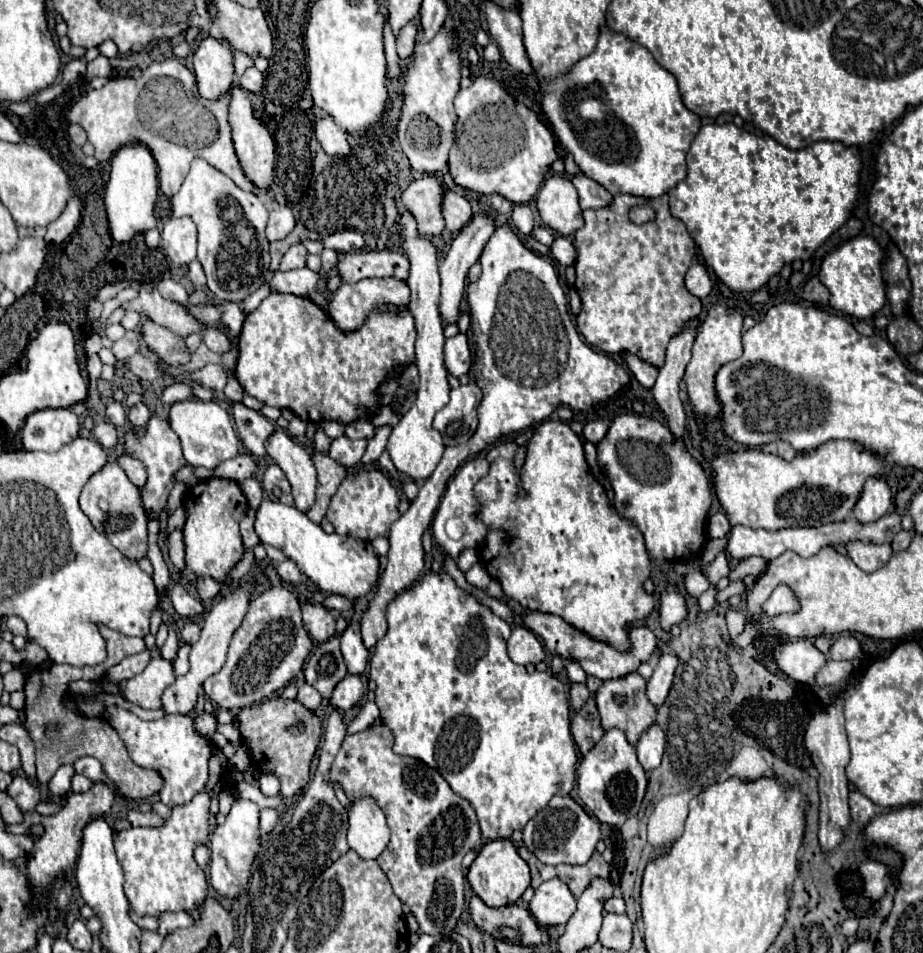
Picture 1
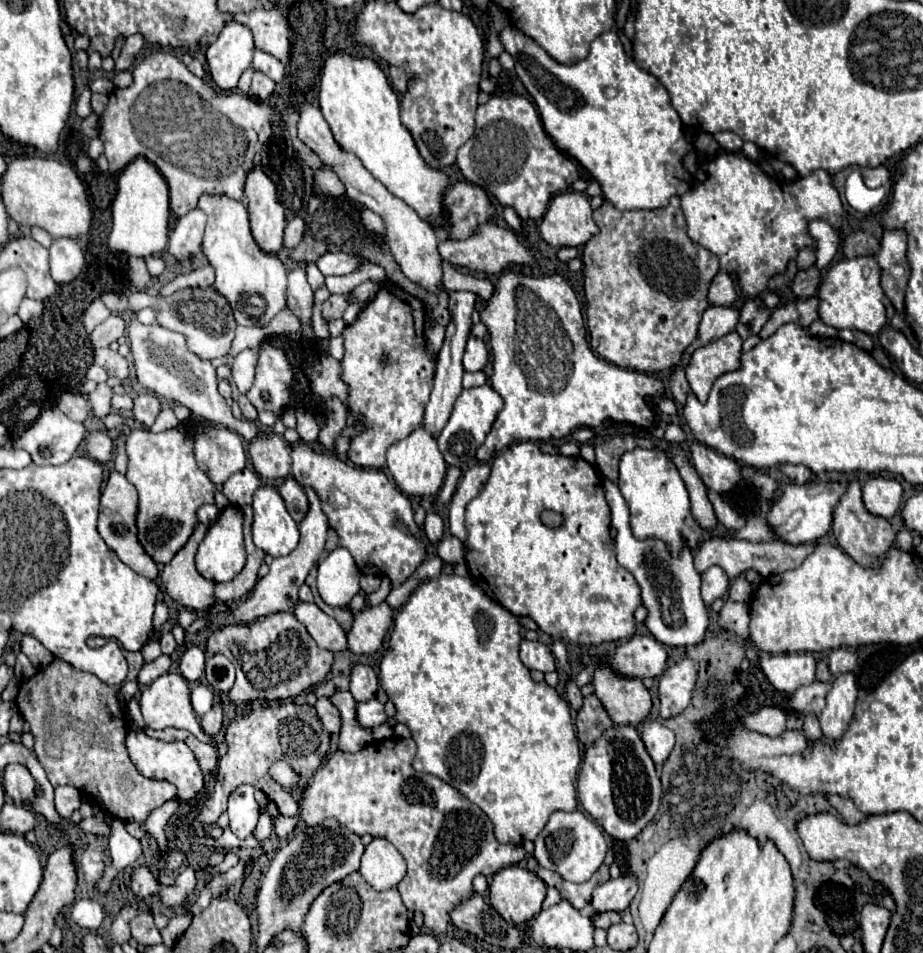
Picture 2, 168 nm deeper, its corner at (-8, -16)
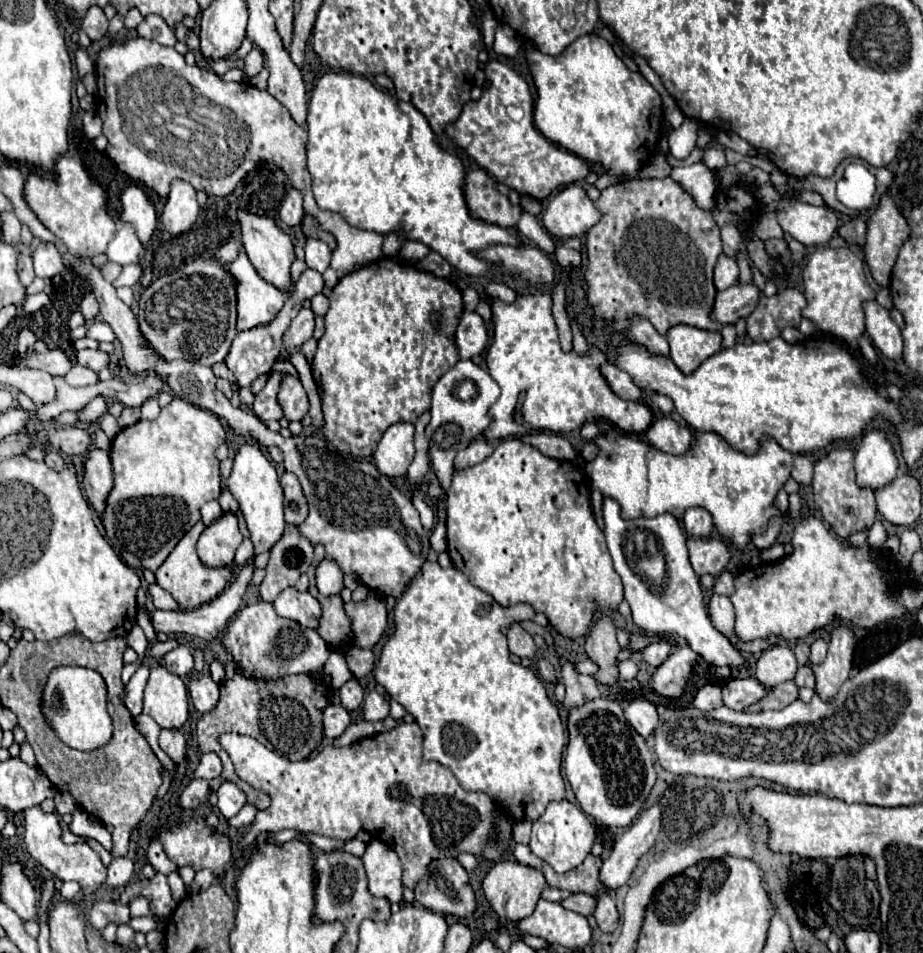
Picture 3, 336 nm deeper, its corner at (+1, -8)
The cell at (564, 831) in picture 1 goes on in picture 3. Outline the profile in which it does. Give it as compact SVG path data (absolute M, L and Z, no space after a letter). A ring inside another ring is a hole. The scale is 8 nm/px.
M559 800L551 802L547 810L539 816L539 820L533 822L529 848L543 862L551 864L555 872L563 874L577 868L585 860L585 856L591 852L593 842L595 842L595 828L589 822L589 818L583 814L583 810L571 804L569 800Z

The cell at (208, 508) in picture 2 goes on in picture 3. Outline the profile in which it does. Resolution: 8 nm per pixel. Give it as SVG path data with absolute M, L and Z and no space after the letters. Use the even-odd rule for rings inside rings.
M211 500L211 502L207 502L207 504L201 508L201 516L203 516L205 526L209 526L209 524L213 524L217 518L223 516L223 510L221 510L221 506L219 506L217 500Z

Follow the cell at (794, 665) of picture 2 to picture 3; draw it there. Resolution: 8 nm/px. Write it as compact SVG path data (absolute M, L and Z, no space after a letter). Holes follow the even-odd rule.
M785 644L771 646L759 656L755 676L763 686L773 688L787 680L793 680L797 666L799 664L797 664L795 654L791 652L789 646L785 646Z

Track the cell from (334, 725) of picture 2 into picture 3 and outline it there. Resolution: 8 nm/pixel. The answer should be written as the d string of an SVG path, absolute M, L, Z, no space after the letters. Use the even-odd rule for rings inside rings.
M331 704L323 710L323 730L327 738L339 738L349 724L351 724L351 718L345 708Z

